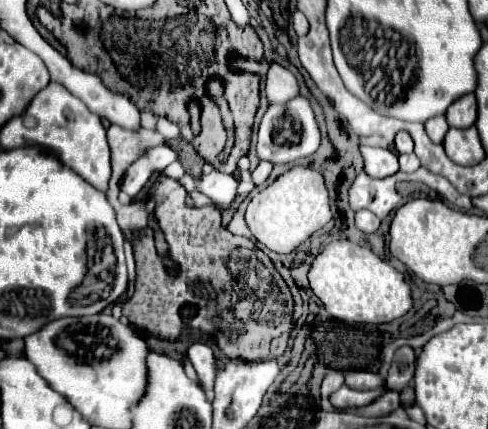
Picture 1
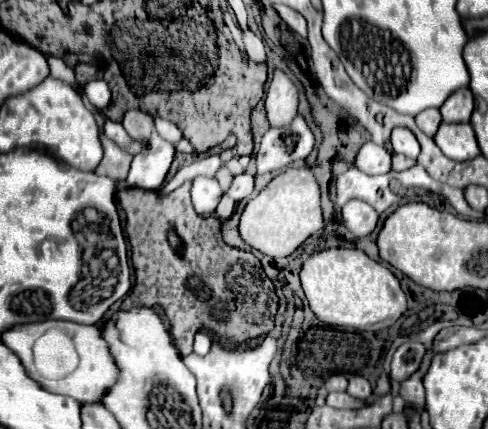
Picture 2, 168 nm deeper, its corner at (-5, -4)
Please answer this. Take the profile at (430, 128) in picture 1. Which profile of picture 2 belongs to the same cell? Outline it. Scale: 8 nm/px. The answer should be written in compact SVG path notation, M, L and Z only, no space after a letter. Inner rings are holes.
M428 109L428 111L422 111L420 115L416 115L416 123L428 137L434 137L442 123L442 115L438 109Z

